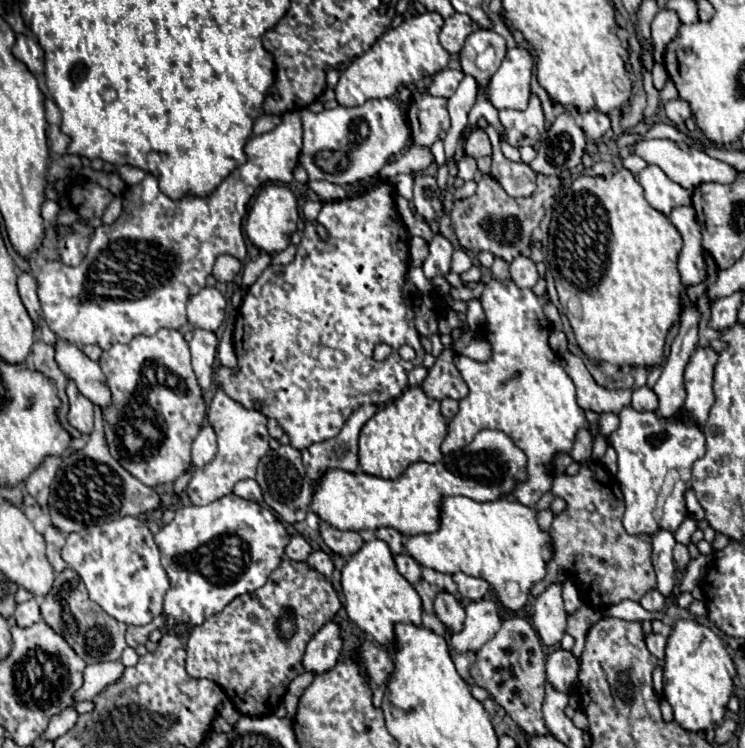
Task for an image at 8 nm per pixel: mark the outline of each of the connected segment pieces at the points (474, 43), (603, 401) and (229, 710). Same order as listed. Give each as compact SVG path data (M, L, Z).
M478 28L466 38L466 44L460 52L460 66L466 74L474 76L478 84L486 84L492 78L492 74L500 68L504 56L504 38L494 30Z
M568 352L562 356L562 364L564 364L564 370L568 372L568 376L576 384L580 408L590 408L596 414L600 414L600 412L618 414L620 408L624 408L624 404L630 404L632 390L606 390L606 388L598 386L578 356Z
M224 700L222 706L220 706L220 716L222 716L228 724L234 726L234 724L238 722L238 718L240 718L240 712L236 712L236 708L232 706L230 700Z

